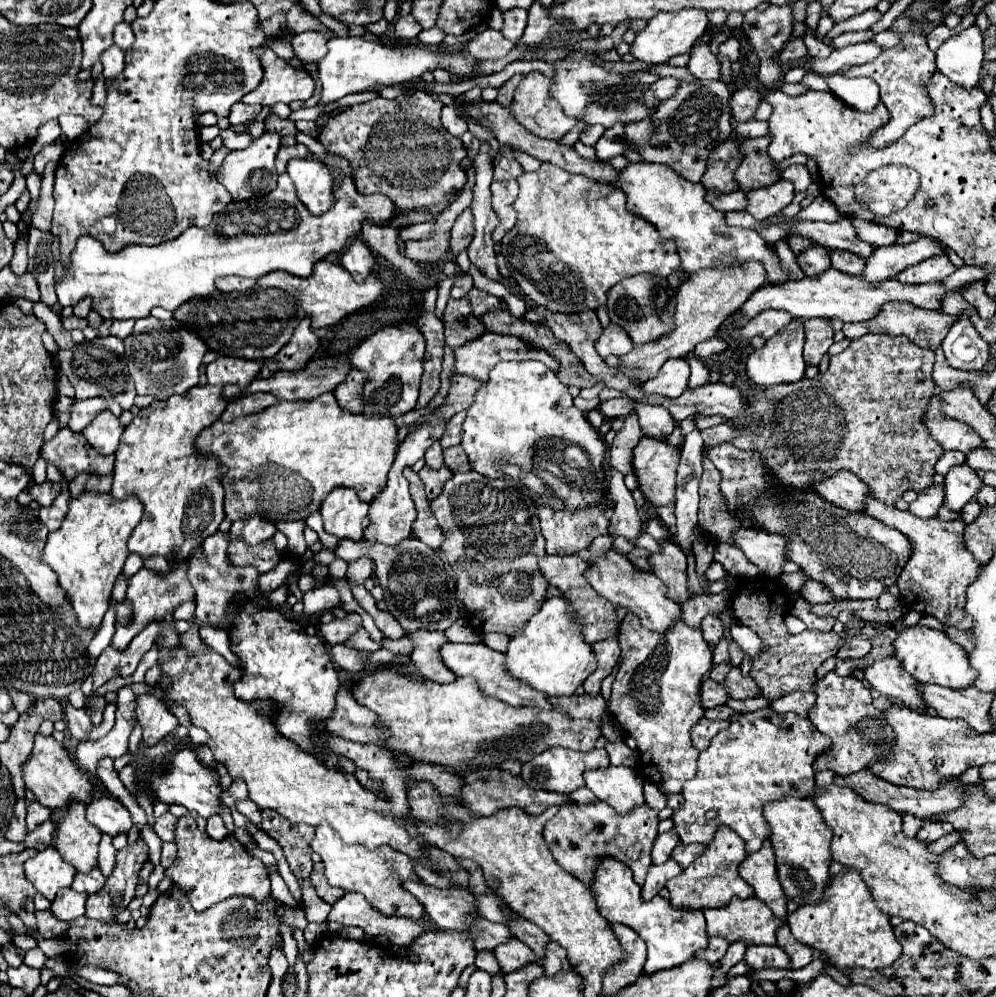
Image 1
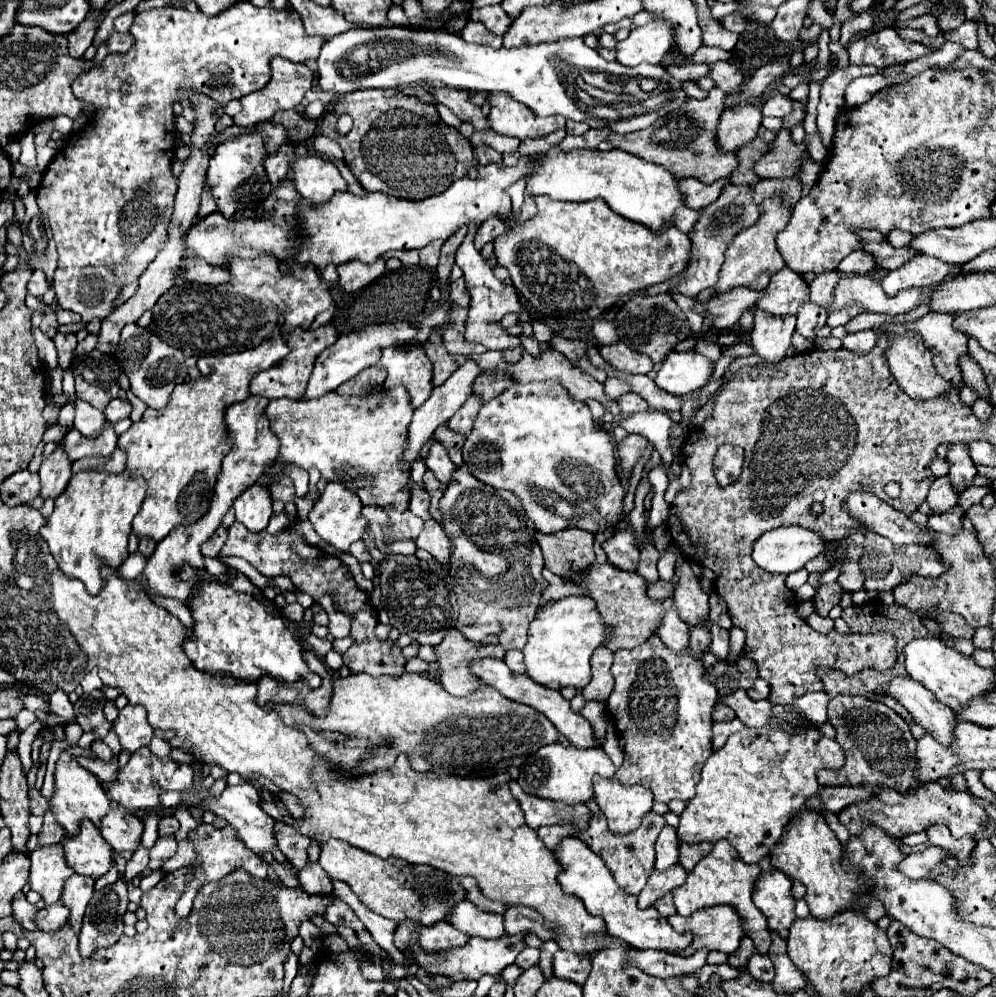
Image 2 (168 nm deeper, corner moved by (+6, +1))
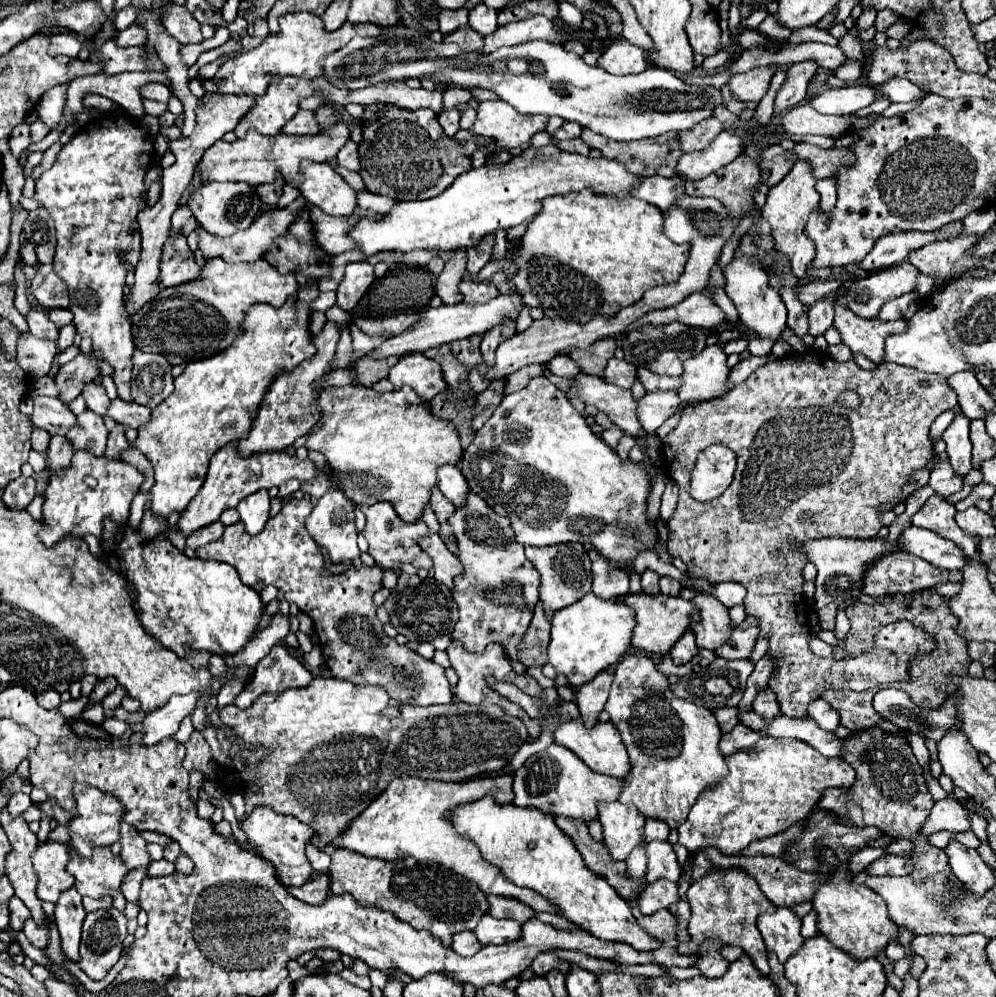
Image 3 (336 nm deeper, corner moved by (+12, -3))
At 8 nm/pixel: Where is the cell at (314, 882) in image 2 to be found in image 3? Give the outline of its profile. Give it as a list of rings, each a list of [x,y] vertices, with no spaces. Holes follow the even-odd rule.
[[[315,874],[303,886],[289,888],[289,894],[293,894],[295,898],[299,898],[303,902],[309,902],[309,904],[321,904],[329,896],[329,876],[327,874]]]

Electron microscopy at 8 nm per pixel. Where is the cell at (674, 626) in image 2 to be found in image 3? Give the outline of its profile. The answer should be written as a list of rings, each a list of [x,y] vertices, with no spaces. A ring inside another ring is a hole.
[[[689,630],[689,634],[681,636],[681,642],[677,642],[677,646],[673,646],[671,650],[671,658],[677,666],[687,664],[695,658],[697,654],[697,644],[695,644],[695,634]]]

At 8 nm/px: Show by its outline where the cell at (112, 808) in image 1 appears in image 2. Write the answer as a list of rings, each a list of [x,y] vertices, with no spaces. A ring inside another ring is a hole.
[[[115,806],[113,812],[109,812],[101,820],[101,834],[117,852],[135,850],[139,846],[141,832],[143,832],[141,818],[123,806]]]

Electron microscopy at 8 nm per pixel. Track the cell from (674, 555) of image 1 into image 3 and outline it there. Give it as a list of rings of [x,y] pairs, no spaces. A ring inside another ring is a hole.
[[[699,594],[695,596],[695,602],[703,618],[697,626],[693,626],[693,632],[697,636],[697,646],[715,652],[731,636],[733,626],[731,626],[729,610],[711,594]]]

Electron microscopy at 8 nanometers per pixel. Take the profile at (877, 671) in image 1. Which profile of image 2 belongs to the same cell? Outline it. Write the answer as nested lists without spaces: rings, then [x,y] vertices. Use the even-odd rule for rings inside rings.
[[[901,674],[891,676],[883,688],[883,694],[897,700],[919,726],[933,734],[933,738],[939,738],[945,746],[951,742],[951,730],[957,722],[955,714],[949,706],[943,706],[935,696],[931,696],[921,682]]]

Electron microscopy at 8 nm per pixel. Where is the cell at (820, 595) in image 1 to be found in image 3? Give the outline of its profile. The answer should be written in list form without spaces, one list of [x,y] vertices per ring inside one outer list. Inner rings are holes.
[[[829,604],[829,606],[823,606],[821,610],[817,610],[819,614],[819,624],[823,630],[835,630],[835,616],[837,616],[837,606],[835,604]]]

